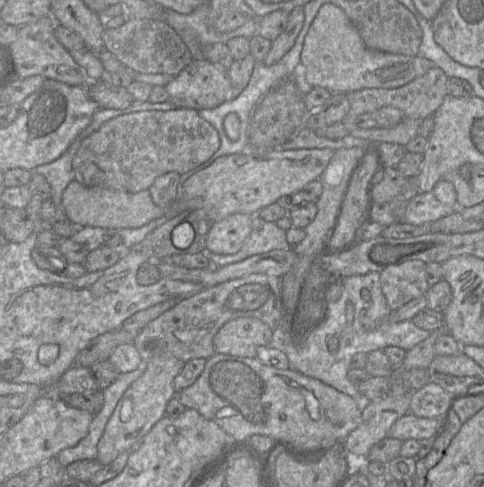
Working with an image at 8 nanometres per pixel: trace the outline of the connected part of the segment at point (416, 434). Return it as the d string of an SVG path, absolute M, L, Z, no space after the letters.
M409 412L395 421L388 436L401 441L428 439L438 434L441 423L442 416L439 419L423 418Z

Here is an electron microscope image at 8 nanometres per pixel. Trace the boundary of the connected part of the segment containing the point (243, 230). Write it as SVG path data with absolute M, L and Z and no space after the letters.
M235 213L213 222L206 236L208 253L230 255L240 250L252 230L252 217Z

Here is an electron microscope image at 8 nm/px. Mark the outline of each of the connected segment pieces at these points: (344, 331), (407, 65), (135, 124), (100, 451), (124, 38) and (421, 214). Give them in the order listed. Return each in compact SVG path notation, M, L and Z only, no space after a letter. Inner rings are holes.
M370 272L364 275L353 275L345 278L322 278L317 288L317 294L313 302L312 312L306 318L298 317L296 311L303 294L303 286L306 276L303 278L297 297L297 302L289 314L281 319L280 324L274 330L274 335L270 342L270 347L282 351L288 358L289 368L305 376L320 380L336 390L352 397L358 404L366 405L369 401L359 392L357 385L348 379L350 362L357 353L370 353L375 350L383 350L388 346L396 346L409 351L416 344L430 336L430 332L417 327L412 320L402 322L389 322L388 316L391 312L386 298L382 293L380 284L380 273ZM337 281L341 284L341 296L339 299L328 303L327 294L329 288Z
M332 3L323 4L304 39L299 78L305 88L321 87L331 93L369 88L399 88L425 74L433 63L425 58L386 53L367 48L346 13Z
M174 108L167 111L147 110L119 115L104 122L87 136L74 155L74 180L85 186L99 186L130 193L147 190L154 180L167 173L185 172L208 160L220 147L217 130L199 114L198 110Z
M160 356L143 365L142 375L132 383L118 402L97 445L97 461L105 466L127 450L133 450L166 415L168 402L176 396L174 379L184 363L173 356Z
M127 19L118 28L105 28L102 39L104 49L111 52L125 67L139 73L177 76L193 60L181 37L165 21Z
M439 180L431 191L420 192L409 201L404 222L412 225L432 223L456 210L456 191L453 184Z

